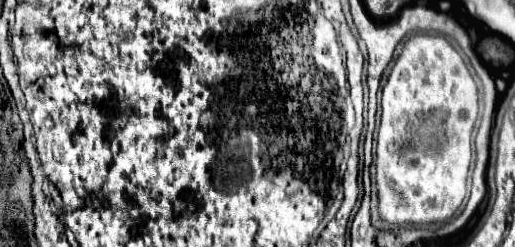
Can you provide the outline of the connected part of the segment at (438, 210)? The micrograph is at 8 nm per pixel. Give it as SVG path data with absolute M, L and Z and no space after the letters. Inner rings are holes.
M413 34L403 44L381 96L381 124L377 136L377 190L383 220L405 224L447 222L465 198L465 182L471 164L471 130L477 120L477 86L459 52L437 34Z

